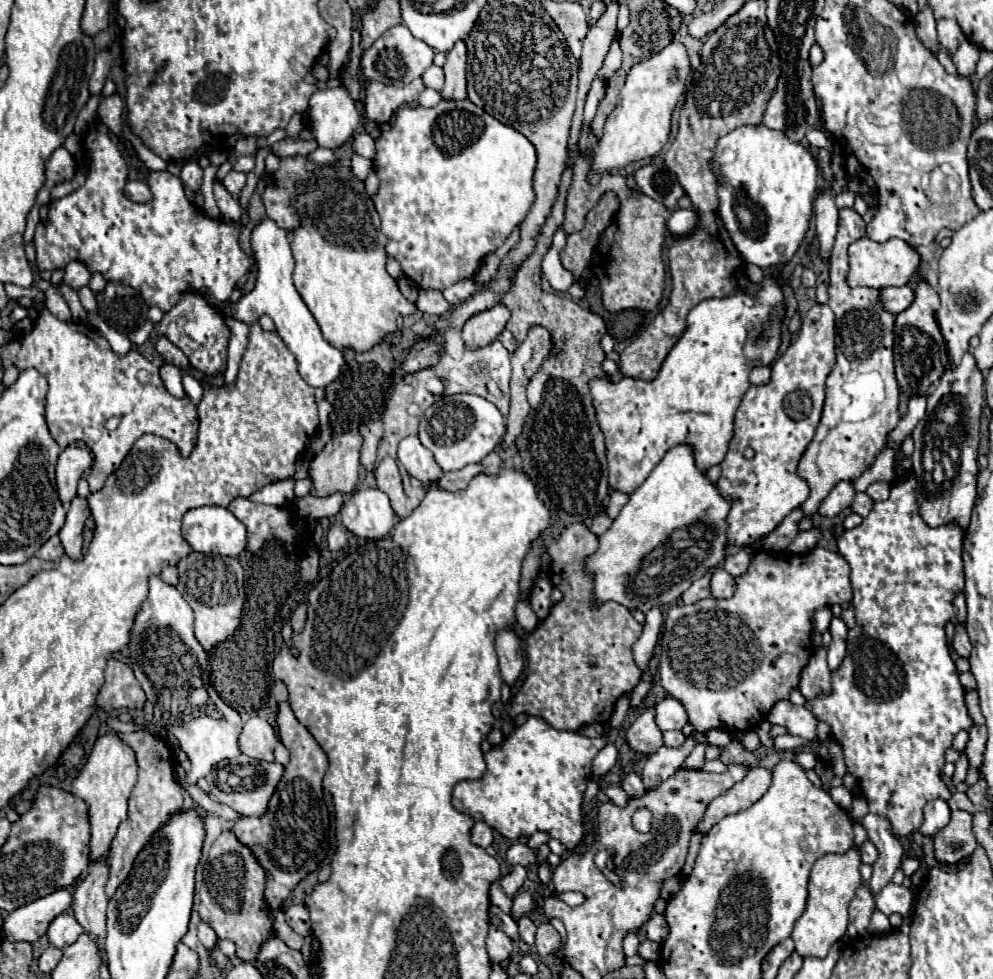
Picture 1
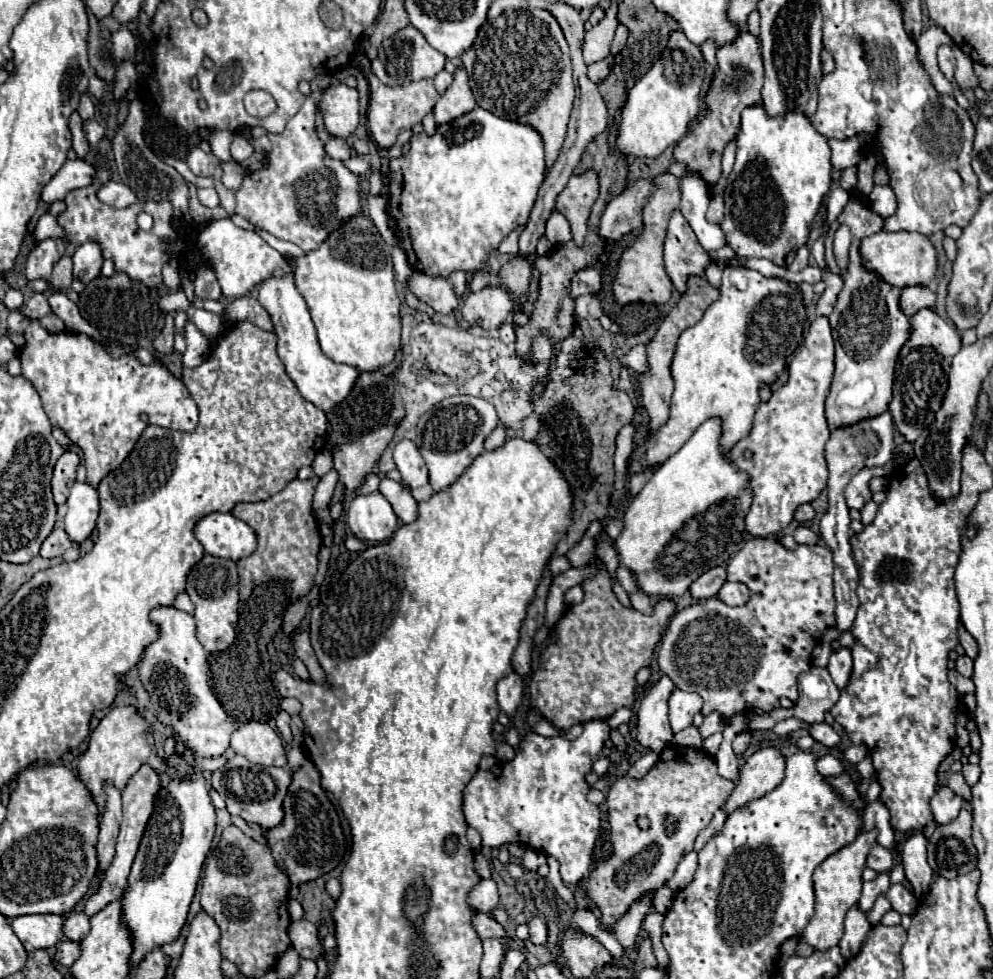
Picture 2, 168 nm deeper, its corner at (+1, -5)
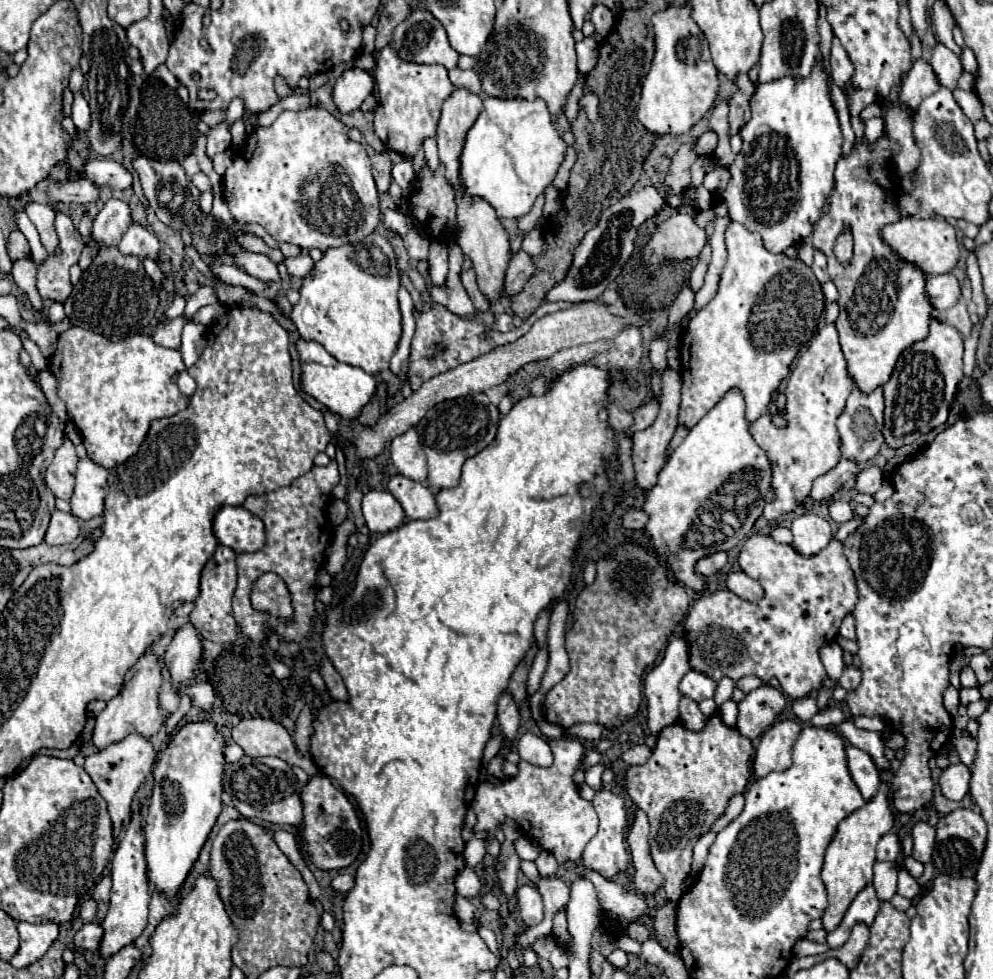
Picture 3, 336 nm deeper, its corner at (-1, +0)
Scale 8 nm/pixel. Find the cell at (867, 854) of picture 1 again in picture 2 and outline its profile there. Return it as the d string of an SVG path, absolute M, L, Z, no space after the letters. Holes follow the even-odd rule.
M874 844L870 848L870 854L868 854L868 862L866 866L876 870L876 872L890 872L892 870L892 852L888 848L882 848L880 844Z

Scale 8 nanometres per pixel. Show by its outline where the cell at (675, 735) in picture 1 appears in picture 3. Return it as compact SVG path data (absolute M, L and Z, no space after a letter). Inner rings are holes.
M684 699L680 701L680 719L684 721L684 725L690 731L702 731L706 727L706 715L702 715L702 711L698 709L698 703L692 703L692 699Z

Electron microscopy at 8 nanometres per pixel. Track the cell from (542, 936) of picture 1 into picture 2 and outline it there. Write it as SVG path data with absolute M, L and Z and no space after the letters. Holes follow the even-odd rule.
M534 916L532 920L528 920L528 928L530 928L530 940L534 944L546 944L546 938L548 938L546 922L540 916Z

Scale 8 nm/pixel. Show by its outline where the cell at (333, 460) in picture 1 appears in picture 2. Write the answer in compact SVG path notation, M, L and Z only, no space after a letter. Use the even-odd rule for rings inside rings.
M384 424L382 428L342 444L334 452L334 468L340 474L340 482L348 490L356 490L366 474L370 474L394 438L398 424Z

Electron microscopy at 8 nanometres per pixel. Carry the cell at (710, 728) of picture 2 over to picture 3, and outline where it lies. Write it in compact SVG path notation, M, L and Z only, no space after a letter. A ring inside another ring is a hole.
M728 677L720 679L720 683L718 683L718 687L716 687L716 693L714 693L714 701L716 701L716 711L714 711L714 715L716 715L716 717L722 717L722 705L732 699L732 691L734 691L732 679L728 679Z

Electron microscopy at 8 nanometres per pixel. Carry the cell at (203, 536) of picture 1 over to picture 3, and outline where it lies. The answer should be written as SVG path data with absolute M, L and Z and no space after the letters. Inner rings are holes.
M222 507L212 523L220 545L240 553L260 551L264 545L264 523L244 507Z

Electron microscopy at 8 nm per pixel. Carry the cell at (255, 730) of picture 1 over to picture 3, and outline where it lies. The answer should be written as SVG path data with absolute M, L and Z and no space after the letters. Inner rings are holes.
M262 717L242 719L238 725L232 727L232 739L250 757L274 755L286 761L288 765L302 767L310 775L318 773L318 767L314 765L314 761L310 757L300 755L290 733L272 719L262 719Z

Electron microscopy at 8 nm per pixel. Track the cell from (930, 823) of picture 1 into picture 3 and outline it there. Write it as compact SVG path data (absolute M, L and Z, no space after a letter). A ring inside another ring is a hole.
M962 763L950 765L942 771L940 775L940 789L942 795L950 801L962 801L964 795L968 793L968 783L970 783L970 771Z

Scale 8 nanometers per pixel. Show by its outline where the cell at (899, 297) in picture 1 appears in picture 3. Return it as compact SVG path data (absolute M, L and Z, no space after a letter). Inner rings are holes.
M950 273L928 277L926 279L926 295L928 295L928 301L930 301L930 305L934 309L944 311L944 309L952 307L958 301L958 297L960 297L960 283Z

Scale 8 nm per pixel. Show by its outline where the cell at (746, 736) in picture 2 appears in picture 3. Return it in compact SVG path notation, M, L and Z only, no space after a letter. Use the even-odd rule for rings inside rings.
M762 685L756 691L750 691L742 703L738 703L740 715L737 717L736 729L746 739L754 741L766 731L766 727L770 727L776 713L782 711L784 705L786 697L780 689Z

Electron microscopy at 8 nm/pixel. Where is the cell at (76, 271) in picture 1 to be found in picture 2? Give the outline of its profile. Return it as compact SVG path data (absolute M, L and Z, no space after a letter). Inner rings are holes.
M90 240L90 242L84 242L76 248L74 256L74 276L80 278L84 284L90 282L94 276L100 274L102 270L102 262L104 262L104 256L102 256L102 248L98 242Z

